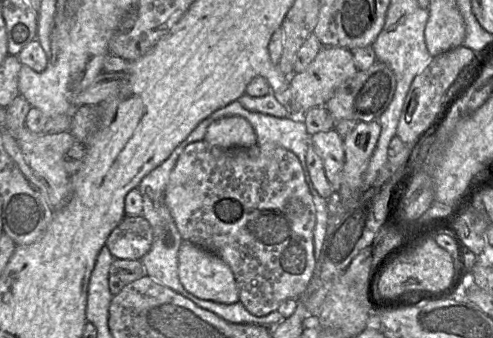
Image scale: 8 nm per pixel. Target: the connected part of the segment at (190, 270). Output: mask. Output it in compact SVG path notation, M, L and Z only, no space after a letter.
M183 240L178 253L178 276L183 287L194 296L223 304L239 302L239 292L231 268L218 256Z

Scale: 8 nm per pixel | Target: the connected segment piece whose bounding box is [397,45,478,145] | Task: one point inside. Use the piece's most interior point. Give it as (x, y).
(422, 105)

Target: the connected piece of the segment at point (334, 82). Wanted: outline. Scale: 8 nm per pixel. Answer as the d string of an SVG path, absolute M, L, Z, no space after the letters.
M323 46L305 71L295 73L290 77L287 110L292 115L303 116L312 107L324 106L335 89L355 75L357 71L352 52L349 49L338 46Z

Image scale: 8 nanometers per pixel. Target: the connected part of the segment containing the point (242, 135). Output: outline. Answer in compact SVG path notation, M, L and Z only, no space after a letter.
M241 116L215 120L207 128L204 141L223 149L257 145L257 136L252 125Z

